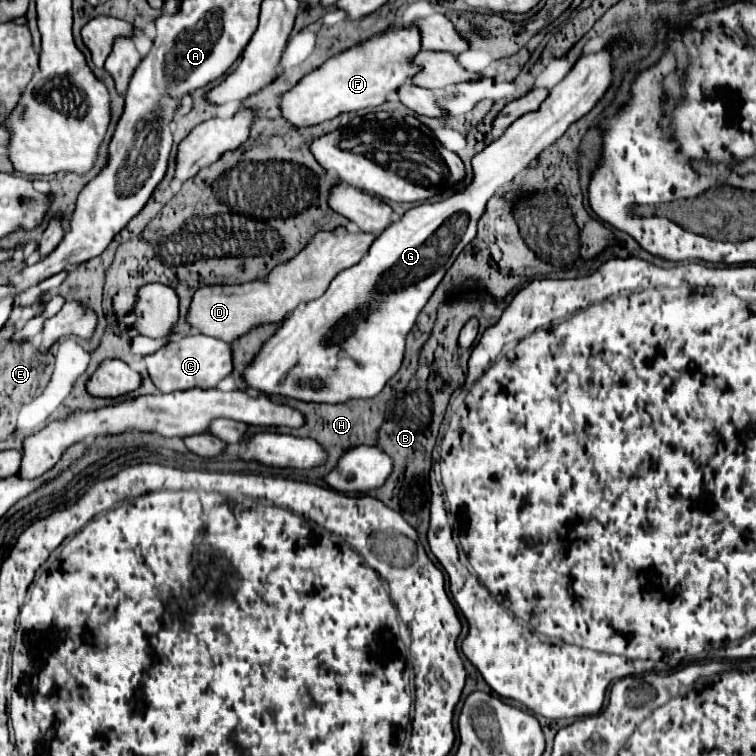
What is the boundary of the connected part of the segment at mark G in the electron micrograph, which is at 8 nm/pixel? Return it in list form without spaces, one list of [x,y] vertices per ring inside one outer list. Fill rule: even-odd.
[[[607,49],[583,55],[567,73],[567,77],[551,89],[551,93],[537,111],[521,115],[507,127],[501,137],[491,141],[481,153],[473,157],[473,177],[463,189],[441,201],[421,203],[409,209],[399,221],[389,225],[375,239],[369,253],[357,265],[339,271],[339,275],[331,281],[331,285],[319,299],[309,301],[303,309],[297,307],[291,317],[285,319],[277,335],[271,337],[261,349],[261,353],[255,357],[255,361],[247,369],[243,369],[247,385],[265,393],[281,393],[285,397],[315,403],[341,403],[347,399],[375,397],[385,387],[385,383],[399,371],[405,351],[405,335],[411,331],[419,311],[443,279],[445,271],[453,265],[457,255],[469,243],[471,237],[465,237],[465,231],[477,229],[477,221],[485,213],[487,201],[503,183],[513,181],[515,175],[519,175],[555,139],[559,139],[573,121],[581,119],[595,107],[595,103],[603,97],[611,83],[609,63],[611,55]]]

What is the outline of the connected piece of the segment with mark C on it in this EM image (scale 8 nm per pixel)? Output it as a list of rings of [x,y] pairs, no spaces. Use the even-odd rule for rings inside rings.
[[[189,335],[181,339],[169,339],[167,345],[163,345],[159,351],[155,351],[153,355],[145,355],[145,365],[147,365],[149,379],[161,393],[183,391],[191,387],[211,389],[211,387],[217,387],[217,383],[233,371],[229,343],[211,339],[207,335]]]

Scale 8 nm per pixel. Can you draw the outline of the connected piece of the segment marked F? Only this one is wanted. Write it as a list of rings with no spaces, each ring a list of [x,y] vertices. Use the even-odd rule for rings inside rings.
[[[395,23],[365,45],[351,47],[331,57],[321,67],[305,75],[293,89],[285,91],[279,101],[281,115],[293,127],[311,127],[335,119],[341,113],[379,107],[387,101],[389,93],[407,83],[411,75],[419,71],[419,67],[411,63],[413,55],[419,51],[419,31],[415,31],[415,27],[401,27],[401,23]]]

